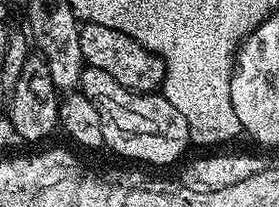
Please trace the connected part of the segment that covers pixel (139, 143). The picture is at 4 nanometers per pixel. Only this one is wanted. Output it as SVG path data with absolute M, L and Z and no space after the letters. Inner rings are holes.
M93 65L85 67L82 71L78 89L86 95L86 99L90 99L90 103L94 103L94 107L98 107L98 115L102 115L104 145L112 148L116 153L121 153L124 157L129 157L129 162L146 163L142 161L149 161L147 164L152 167L168 167L185 156L183 155L184 148L189 148L190 145L186 119L182 119L174 103L167 101L159 92L136 93L132 89L122 87L118 79L106 75L106 71L98 71L98 67Z

